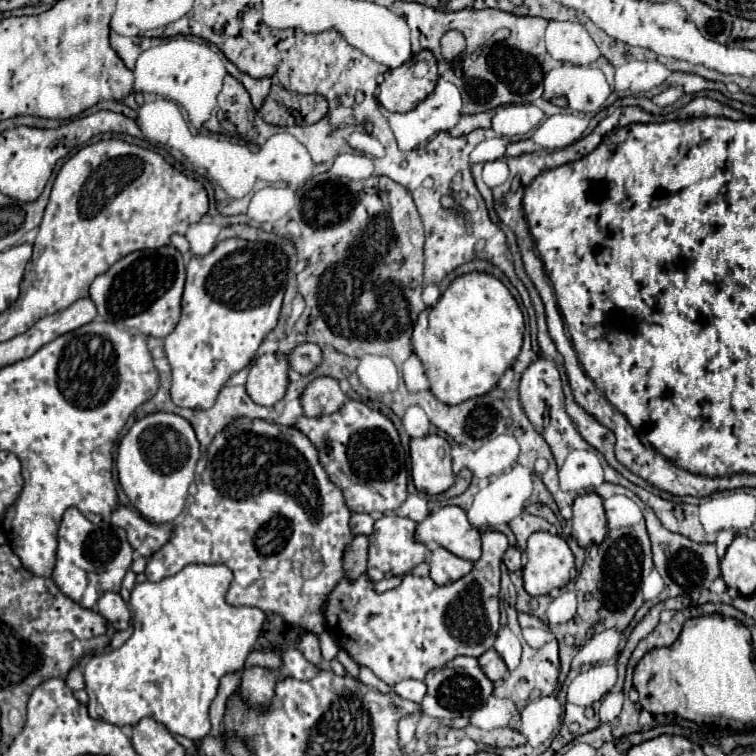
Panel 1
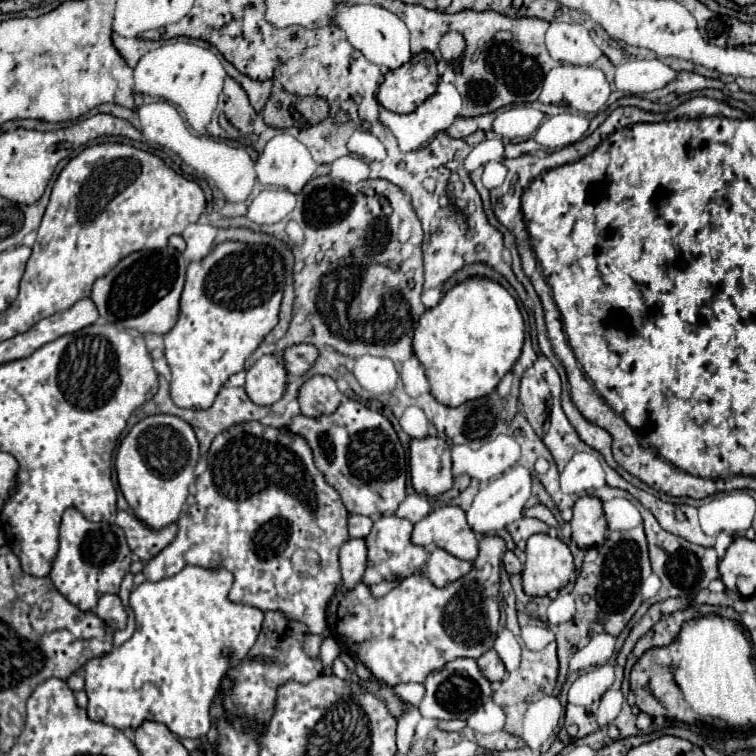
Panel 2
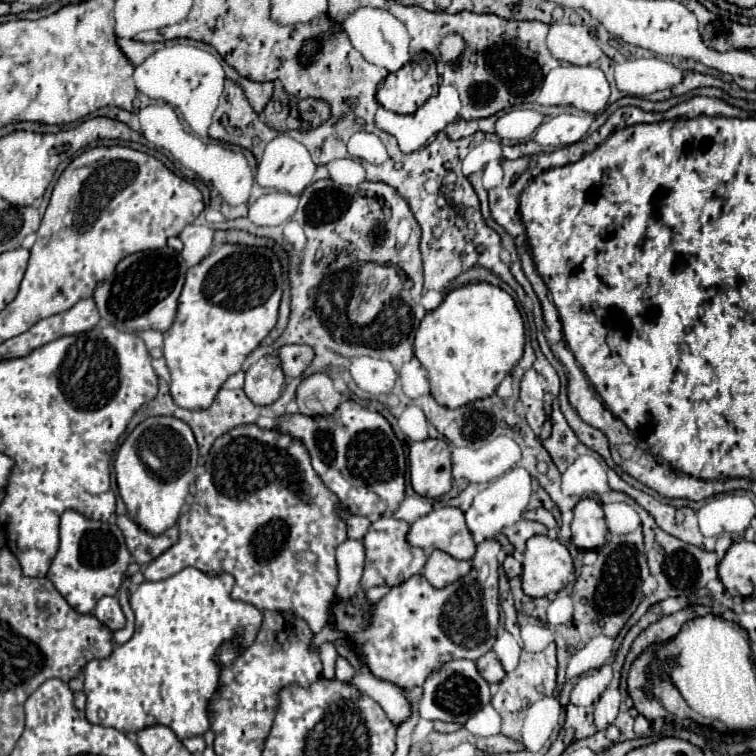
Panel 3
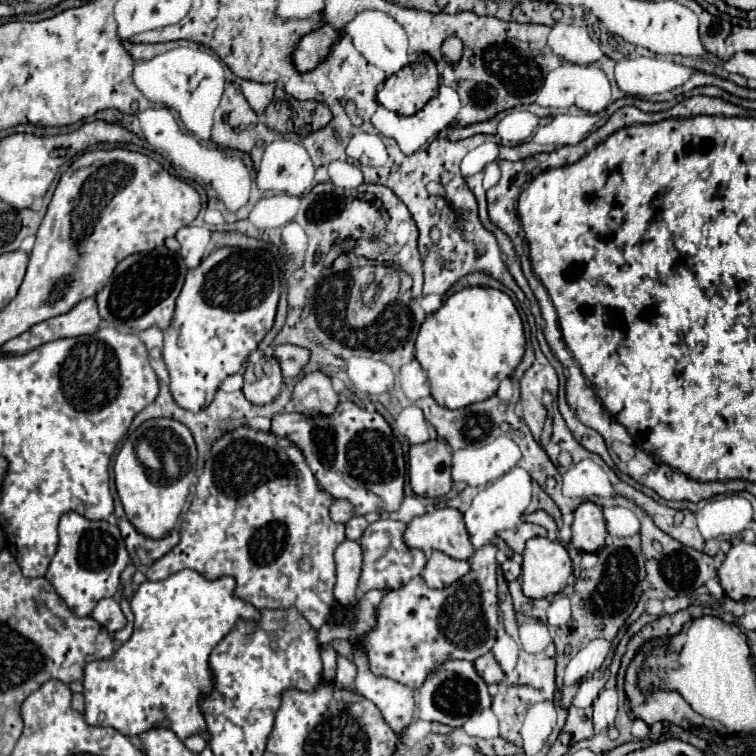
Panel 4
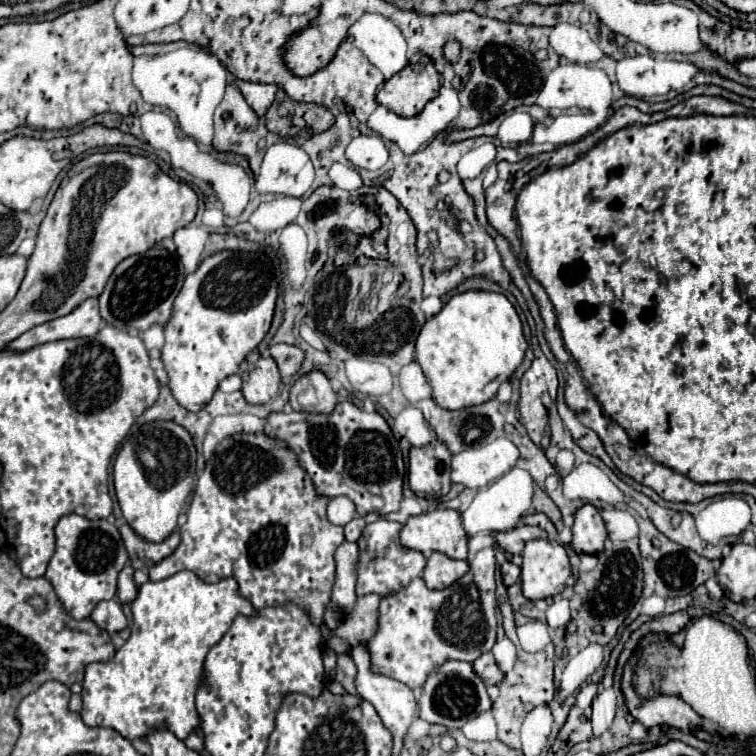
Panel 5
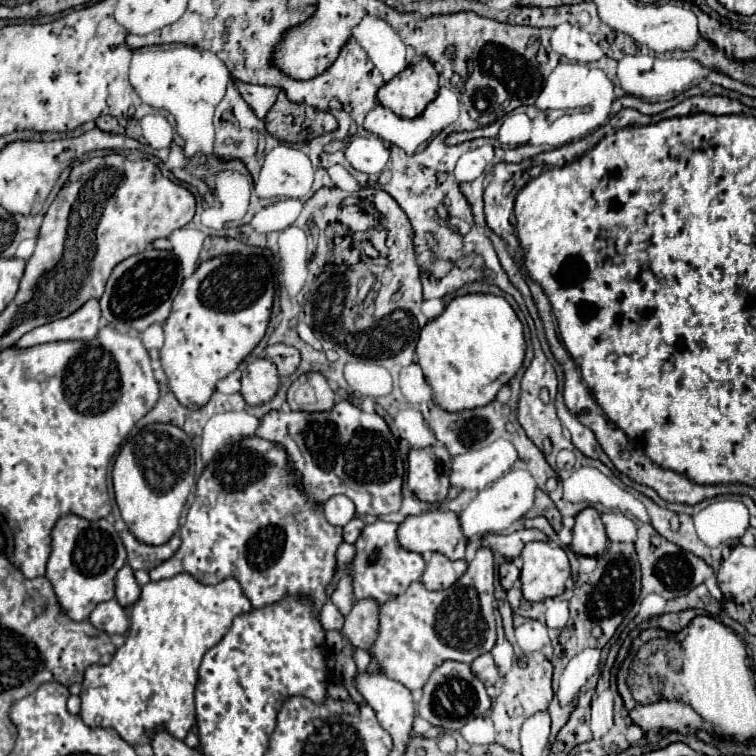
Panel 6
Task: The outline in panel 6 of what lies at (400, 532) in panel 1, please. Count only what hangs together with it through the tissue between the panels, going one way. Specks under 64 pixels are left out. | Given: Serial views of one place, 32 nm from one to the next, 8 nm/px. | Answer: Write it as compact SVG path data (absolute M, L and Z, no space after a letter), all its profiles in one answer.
M376 520L374 524L368 524L362 530L360 538L354 542L356 554L354 554L354 560L348 564L348 574L350 574L352 586L354 586L354 592L352 592L354 602L358 602L362 598L370 598L378 606L382 606L386 600L392 600L392 598L404 594L412 582L420 580L420 576L424 572L424 560L420 554L408 552L398 544L396 528L398 528L398 524Z

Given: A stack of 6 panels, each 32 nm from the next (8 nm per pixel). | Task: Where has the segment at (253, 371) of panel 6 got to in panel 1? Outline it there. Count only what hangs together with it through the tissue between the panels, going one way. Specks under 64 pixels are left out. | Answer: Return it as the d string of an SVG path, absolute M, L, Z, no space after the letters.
M284 354L260 356L248 372L246 392L260 406L274 406L288 386L288 360Z

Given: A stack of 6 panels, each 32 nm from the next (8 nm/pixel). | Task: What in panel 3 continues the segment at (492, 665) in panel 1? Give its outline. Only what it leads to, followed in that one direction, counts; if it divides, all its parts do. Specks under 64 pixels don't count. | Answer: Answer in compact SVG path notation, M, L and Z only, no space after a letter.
M490 650L490 652L486 652L484 656L480 656L478 660L476 660L476 668L478 668L478 672L482 674L482 678L486 680L486 682L500 682L502 678L504 678L504 668L500 666L500 662L498 662L498 658L496 658L496 654Z

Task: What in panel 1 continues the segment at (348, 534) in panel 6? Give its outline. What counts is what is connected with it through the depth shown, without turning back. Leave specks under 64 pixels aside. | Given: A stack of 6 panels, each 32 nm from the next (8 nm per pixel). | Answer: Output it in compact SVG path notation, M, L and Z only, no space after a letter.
M352 514L350 518L350 526L352 526L352 534L360 536L360 534L370 534L374 520L368 514Z

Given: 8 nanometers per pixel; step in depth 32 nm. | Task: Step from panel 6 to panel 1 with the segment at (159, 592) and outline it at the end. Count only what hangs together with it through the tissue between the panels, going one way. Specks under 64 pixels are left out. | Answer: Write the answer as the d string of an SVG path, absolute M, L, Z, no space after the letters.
M190 564L186 568L182 568L178 574L174 576L168 576L160 582L142 582L138 586L134 586L132 590L132 596L130 596L130 610L134 614L134 634L130 636L130 640L126 640L118 650L108 650L108 652L102 652L102 654L96 654L92 656L86 664L84 664L84 680L86 680L86 692L88 692L88 714L92 718L100 718L108 724L114 724L114 726L136 726L144 716L148 718L154 718L156 722L164 724L170 732L174 734L180 734L180 736L186 736L190 740L202 740L204 736L208 736L210 732L210 718L208 718L208 708L216 696L216 690L218 690L218 682L224 674L228 672L234 672L238 668L244 666L246 662L246 656L248 652L252 650L252 646L256 644L256 638L260 636L260 630L262 630L262 624L266 620L266 614L260 610L260 608L252 608L252 606L232 606L226 602L226 592L230 588L230 582L232 582L232 572L226 568L226 566L204 566L204 564Z

